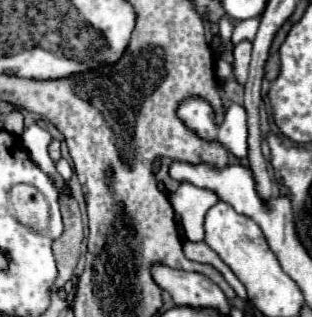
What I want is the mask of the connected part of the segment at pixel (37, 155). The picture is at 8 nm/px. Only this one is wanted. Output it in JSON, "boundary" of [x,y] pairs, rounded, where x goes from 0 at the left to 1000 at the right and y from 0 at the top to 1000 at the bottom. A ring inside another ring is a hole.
{"boundary":[[[119,388],[93,394],[93,401],[74,413],[74,426],[67,426],[67,451],[74,451],[74,464],[93,476],[99,502],[106,502],[144,546],[157,546],[157,552],[170,558],[170,577],[176,577],[176,584],[202,584],[202,565],[196,565],[196,552],[176,539],[176,514],[163,508],[157,476],[151,476],[163,445],[170,445],[163,420],[157,420],[151,407],[138,407],[131,394],[119,394]]]}

